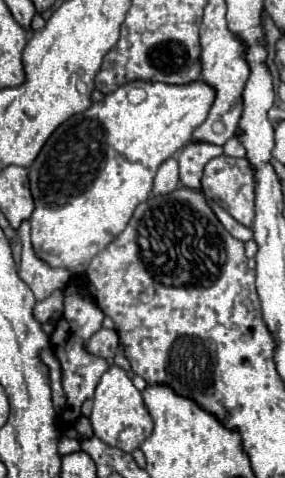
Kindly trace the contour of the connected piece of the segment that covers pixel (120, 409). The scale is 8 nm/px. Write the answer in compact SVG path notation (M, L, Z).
M113 365L99 381L93 397L93 413L89 417L95 437L99 437L103 443L111 447L119 447L125 453L135 451L151 433L153 433L153 421L151 415L145 409L141 393L133 387L127 373Z

